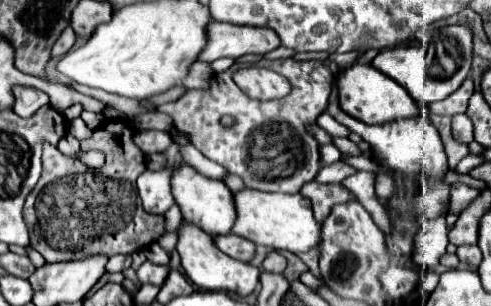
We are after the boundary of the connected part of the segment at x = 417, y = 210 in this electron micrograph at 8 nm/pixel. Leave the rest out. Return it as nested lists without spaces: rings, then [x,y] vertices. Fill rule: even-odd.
[[[337,74],[333,80],[333,92],[329,98],[327,112],[347,126],[351,132],[357,132],[365,142],[371,144],[373,150],[379,152],[379,162],[389,168],[395,174],[395,184],[399,188],[399,194],[391,196],[387,200],[387,216],[391,220],[391,232],[385,236],[387,250],[391,254],[401,254],[401,256],[411,256],[417,240],[417,220],[435,220],[435,218],[445,218],[449,212],[449,202],[451,202],[451,184],[447,184],[443,178],[449,172],[447,164],[447,154],[443,150],[443,142],[439,138],[439,132],[431,124],[429,116],[419,116],[419,118],[409,118],[409,120],[397,120],[393,124],[379,124],[379,126],[369,126],[363,124],[349,114],[345,114],[339,108],[337,100]],[[419,176],[425,176],[425,180],[417,180]]]

